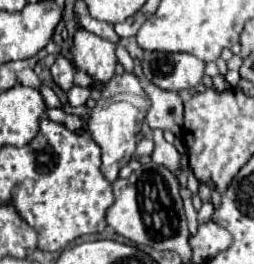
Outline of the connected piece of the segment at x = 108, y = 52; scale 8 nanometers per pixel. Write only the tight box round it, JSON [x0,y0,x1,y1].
[71,28,117,84]

